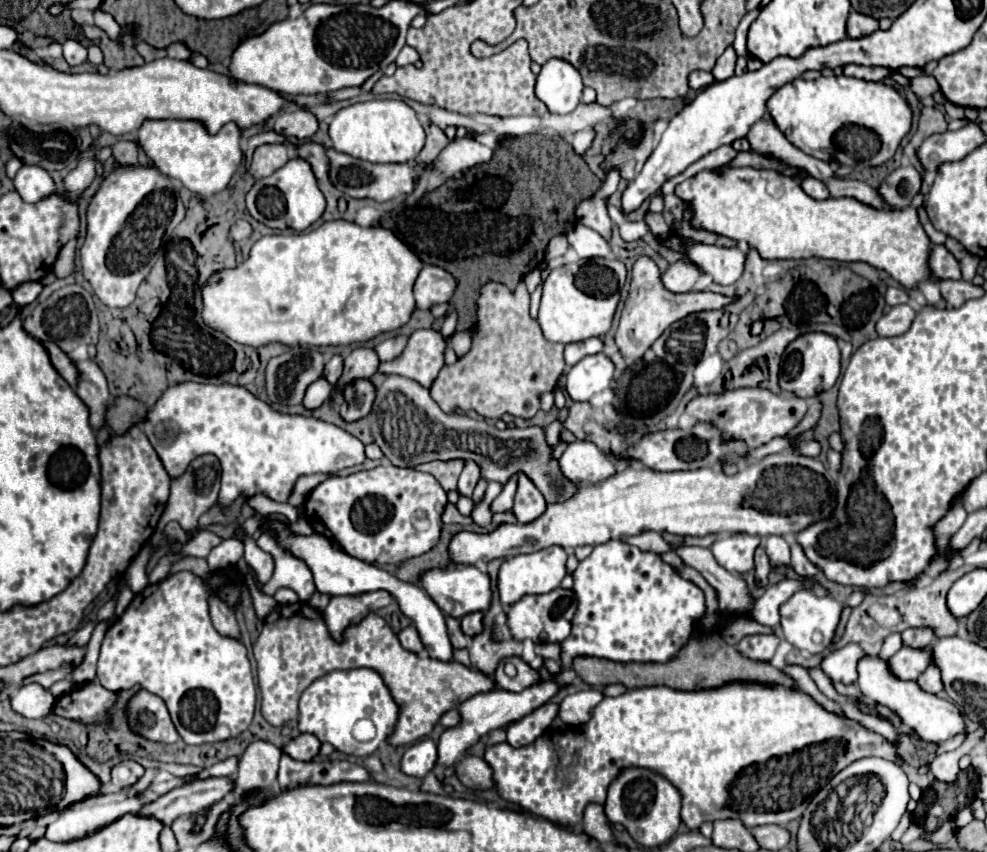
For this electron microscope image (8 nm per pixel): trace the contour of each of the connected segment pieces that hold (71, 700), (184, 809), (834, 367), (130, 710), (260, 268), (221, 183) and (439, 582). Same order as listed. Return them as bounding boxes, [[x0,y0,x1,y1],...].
[[54,682,114,724],[136,776,234,826],[780,332,840,398],[126,688,180,744],[200,220,420,348],[138,120,242,198],[420,566,490,618]]

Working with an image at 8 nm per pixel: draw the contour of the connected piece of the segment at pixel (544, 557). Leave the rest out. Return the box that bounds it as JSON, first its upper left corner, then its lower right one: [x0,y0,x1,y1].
[498,546,566,606]

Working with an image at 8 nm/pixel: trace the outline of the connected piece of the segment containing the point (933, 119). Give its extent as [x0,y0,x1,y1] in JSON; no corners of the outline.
[904,106,946,176]

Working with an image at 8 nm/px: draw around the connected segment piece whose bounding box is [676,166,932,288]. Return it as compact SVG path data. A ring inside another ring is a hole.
M720 166L712 170L698 172L696 176L680 182L676 186L676 196L690 206L692 212L692 228L702 228L714 232L718 236L726 236L732 240L744 240L748 246L756 248L760 258L764 260L782 260L782 258L832 258L842 262L868 262L874 268L886 270L896 282L904 288L912 288L922 280L930 278L928 270L928 256L930 256L930 238L926 236L920 220L918 220L918 206L924 202L924 196L918 194L914 202L904 210L878 210L866 204L860 204L852 198L828 198L828 200L814 200L810 198L800 184L784 176L776 170L764 168L730 168Z

